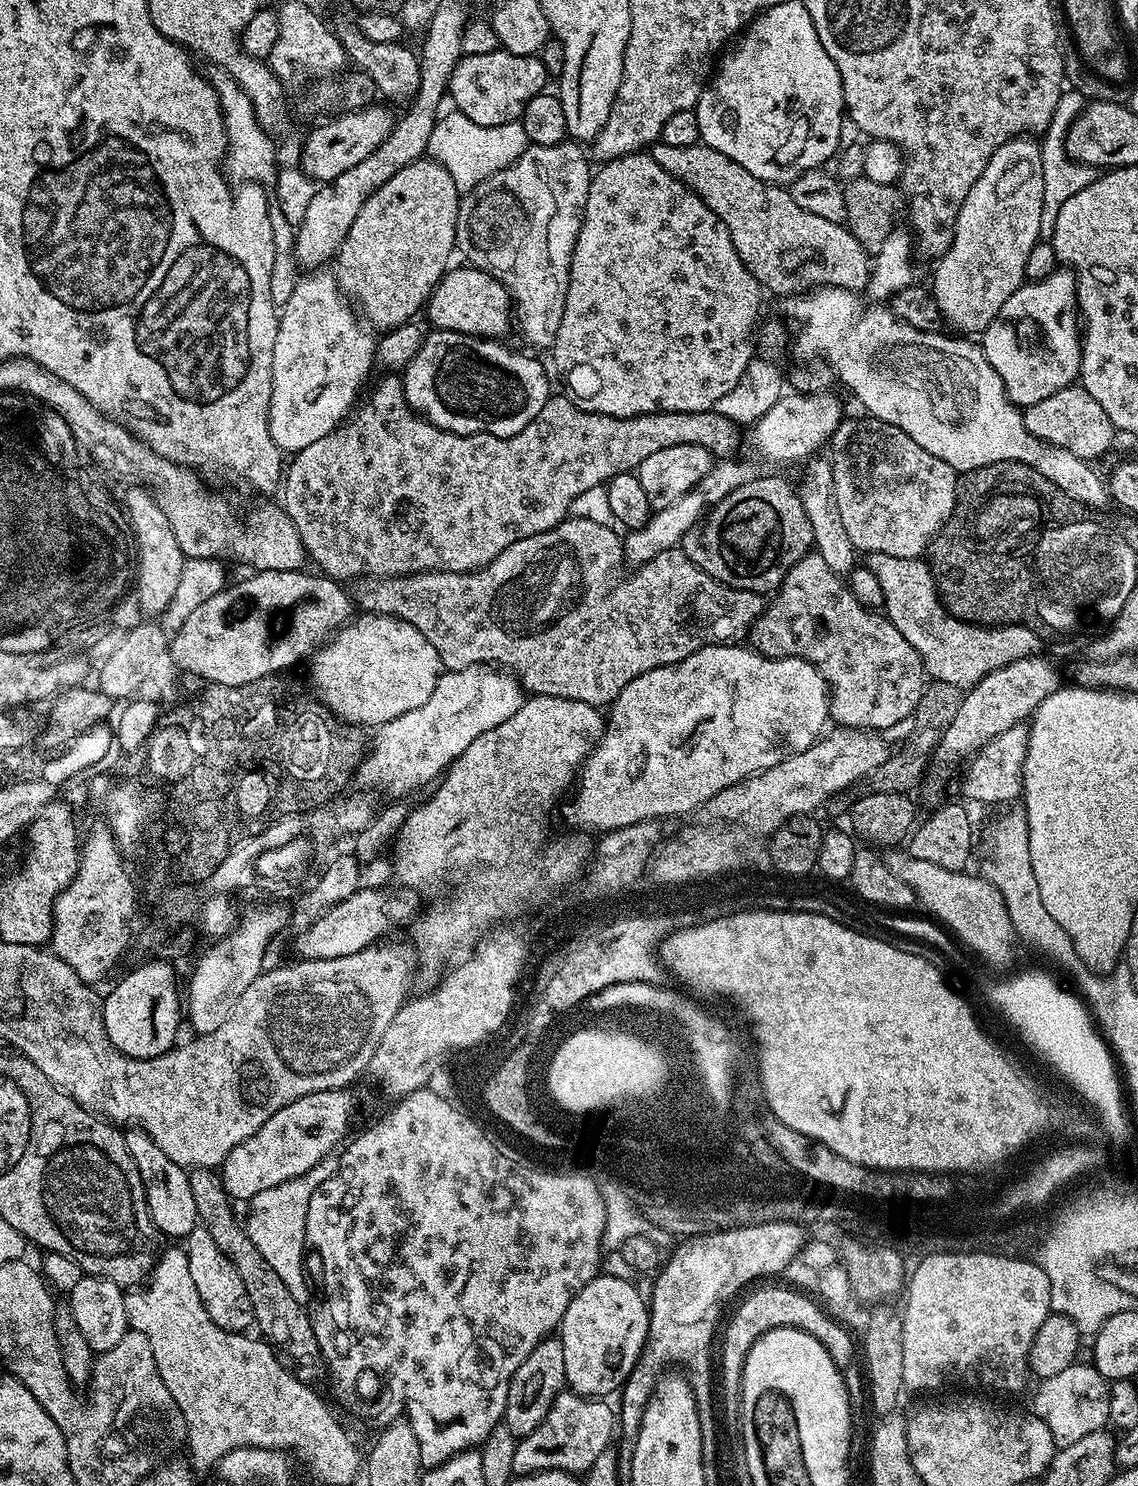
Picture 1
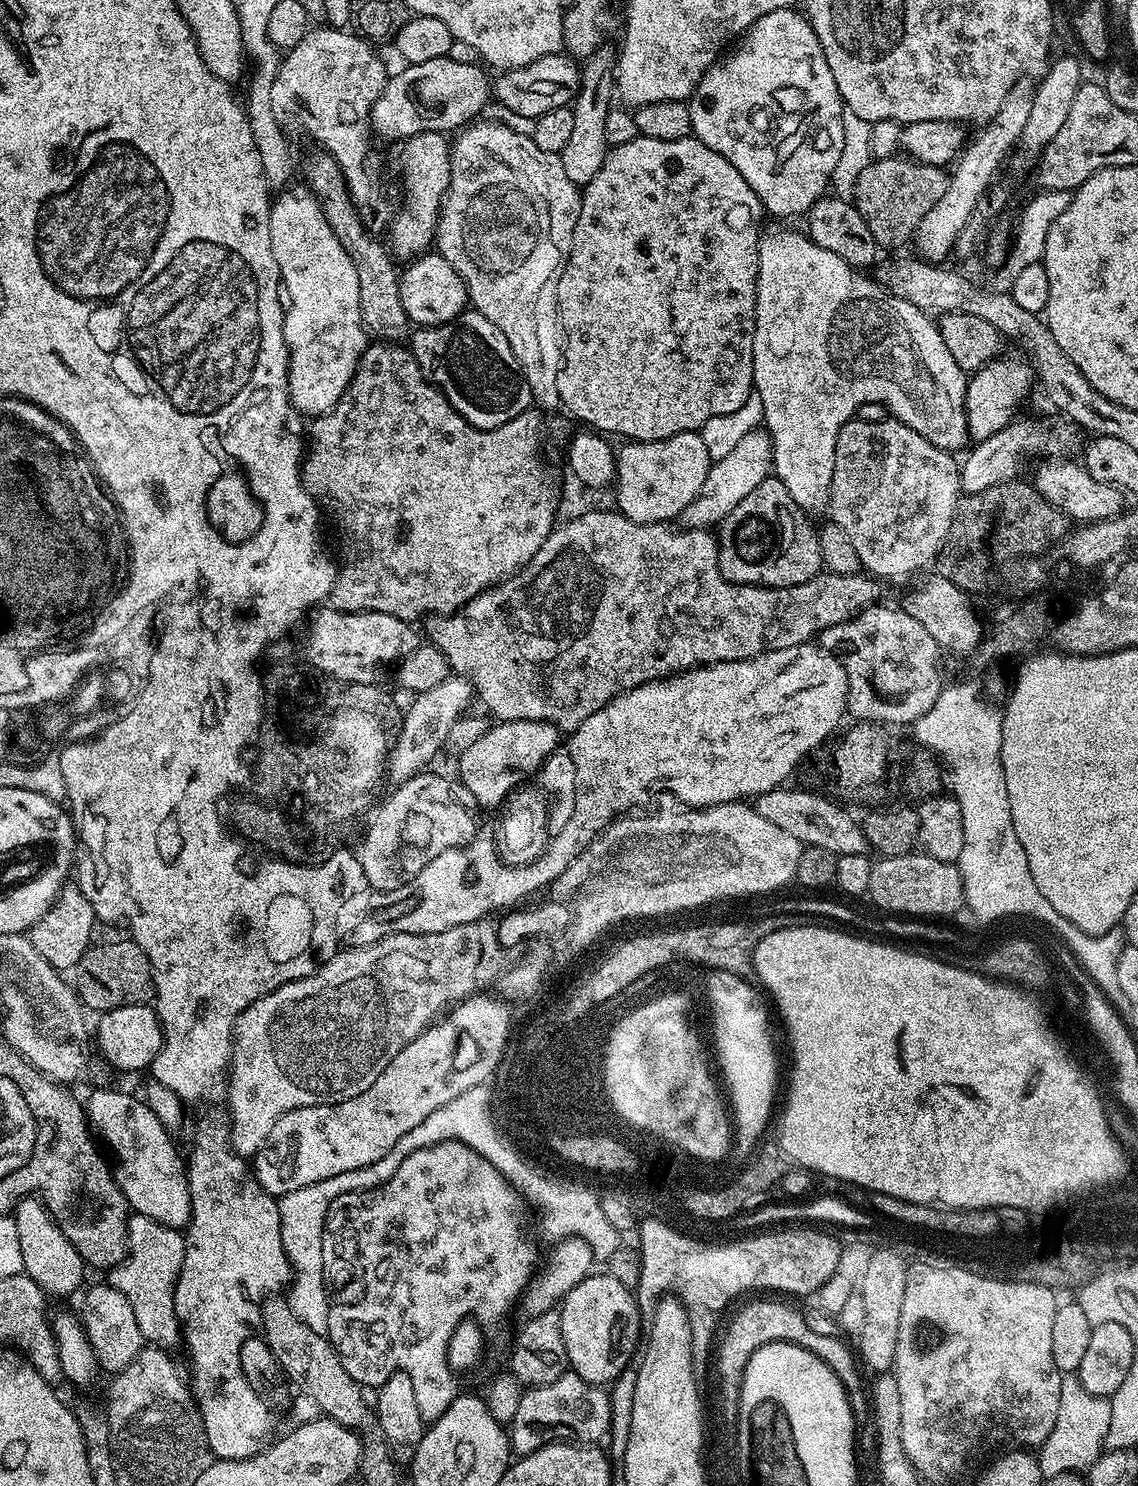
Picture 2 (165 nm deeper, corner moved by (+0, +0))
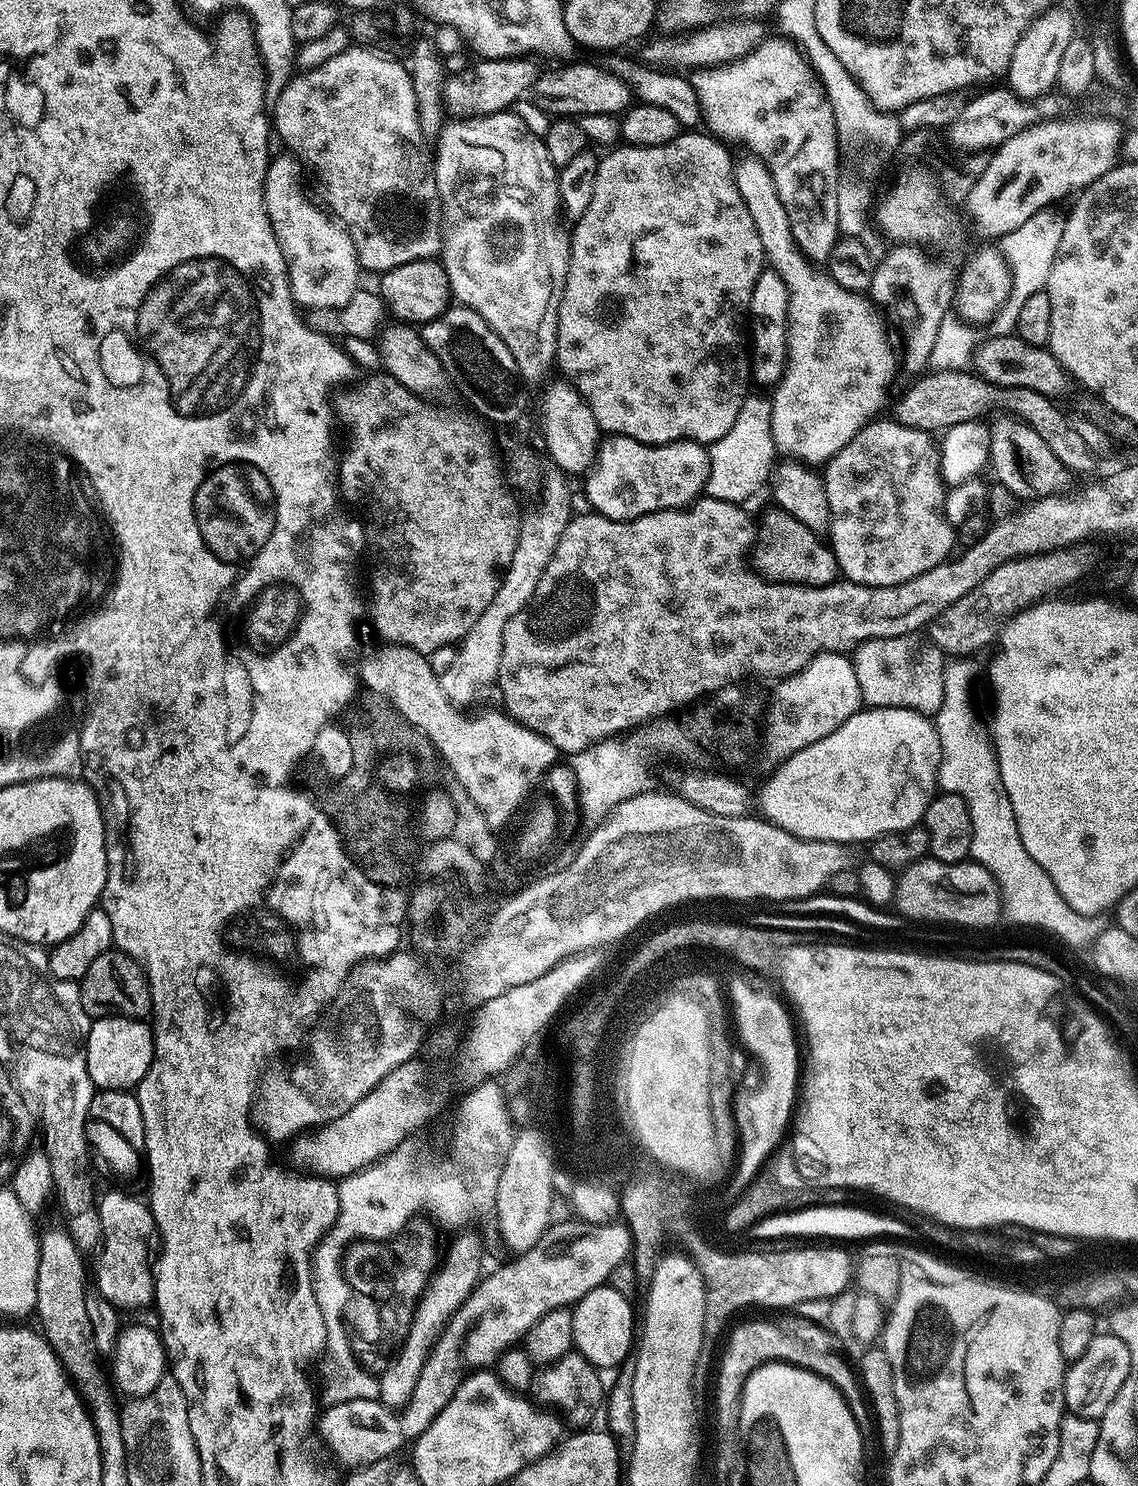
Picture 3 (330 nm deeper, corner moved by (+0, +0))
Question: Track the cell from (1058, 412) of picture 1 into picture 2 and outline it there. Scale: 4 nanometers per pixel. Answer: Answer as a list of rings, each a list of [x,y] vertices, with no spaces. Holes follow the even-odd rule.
[[[1020,418],[1013,419],[1012,423],[1002,430],[996,431],[990,438],[977,441],[972,447],[974,448],[970,454],[960,464],[960,488],[964,494],[981,492],[990,486],[1015,479],[1024,454],[1034,456],[1049,452],[1047,455],[1052,458],[1061,455],[1050,425],[1039,424],[1036,420],[1020,420]]]

